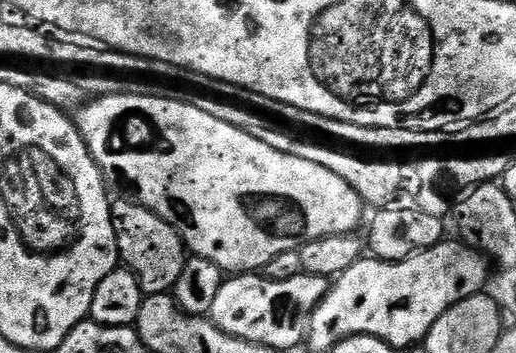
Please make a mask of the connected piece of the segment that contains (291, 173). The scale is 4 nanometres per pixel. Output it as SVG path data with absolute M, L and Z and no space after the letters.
M109 93L95 98L90 105L82 104L75 120L106 182L137 193L133 195L140 204L175 227L192 256L215 263L226 274L264 270L266 261L287 243L336 233L349 235L361 221L363 202L347 179L339 179L335 171L319 167L319 163L267 147L255 135L231 127L231 123L211 115L200 104L188 105L173 97L152 97L149 93Z

